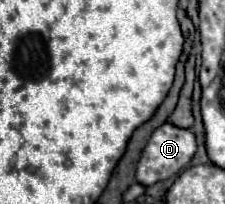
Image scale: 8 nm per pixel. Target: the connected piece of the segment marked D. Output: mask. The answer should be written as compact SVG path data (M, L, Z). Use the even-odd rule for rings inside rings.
M172 123L158 127L136 165L136 181L150 187L176 175L196 153L196 137L190 129L178 129Z

